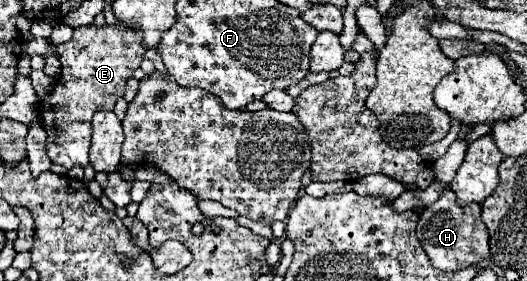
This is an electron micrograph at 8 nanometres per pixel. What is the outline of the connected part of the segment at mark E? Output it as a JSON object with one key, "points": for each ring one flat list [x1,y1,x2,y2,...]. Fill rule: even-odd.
{"points":[[116,22,84,28,76,28,74,36,58,46,52,46,56,52,62,72,56,76,52,92,48,98,38,102,40,124,46,130,46,152,54,164,64,168,88,166,88,148,90,148,90,120,98,110,114,110,118,98,124,96,126,82,132,78,132,72,140,66,144,58,144,44,140,30,134,30,130,24]]}

